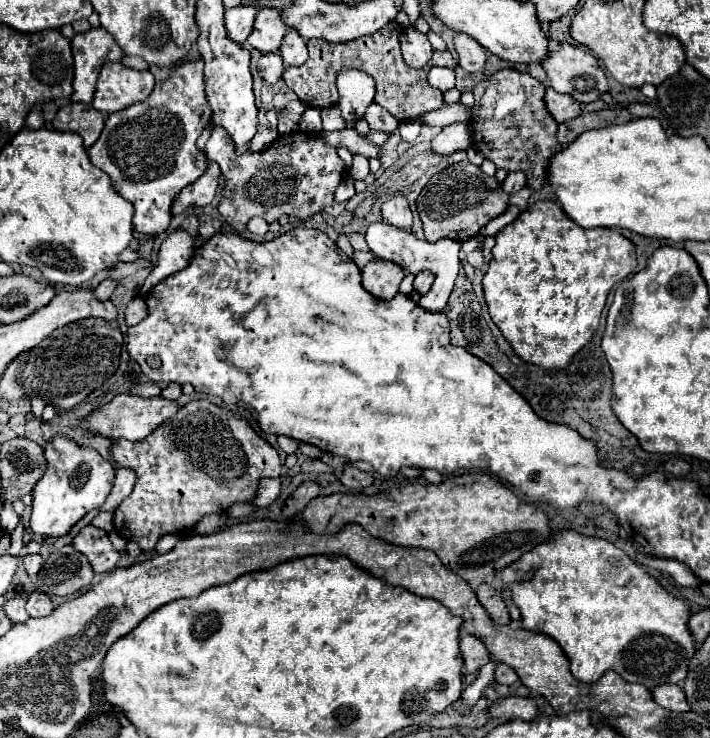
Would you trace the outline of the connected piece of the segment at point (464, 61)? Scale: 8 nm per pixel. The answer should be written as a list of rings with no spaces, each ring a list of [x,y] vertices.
[[[457,33],[453,43],[455,43],[455,51],[459,53],[459,65],[465,71],[477,73],[485,67],[485,49],[473,37],[465,33]]]

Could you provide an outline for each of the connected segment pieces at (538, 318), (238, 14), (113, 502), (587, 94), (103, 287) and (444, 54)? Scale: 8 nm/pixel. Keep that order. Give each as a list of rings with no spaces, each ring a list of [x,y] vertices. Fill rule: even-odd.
[[[539,201],[527,207],[511,225],[495,235],[495,241],[489,269],[483,277],[485,303],[493,323],[523,361],[545,369],[569,367],[573,355],[593,339],[611,287],[635,271],[635,245],[619,231],[607,227],[577,227],[555,201]]]
[[[233,7],[233,9],[225,11],[225,27],[227,27],[229,37],[235,43],[245,45],[247,37],[251,35],[251,29],[253,29],[255,15],[257,15],[257,7]]]
[[[120,467],[116,469],[115,485],[111,495],[107,497],[107,501],[99,507],[99,511],[109,511],[113,513],[117,509],[117,505],[133,491],[136,482],[136,474],[133,470]]]
[[[559,43],[559,51],[549,51],[547,57],[541,61],[541,67],[547,73],[549,87],[553,87],[559,93],[569,93],[581,103],[591,103],[591,101],[599,99],[599,95],[603,91],[609,89],[607,77],[605,77],[603,69],[599,67],[597,57],[593,57],[589,51],[583,51],[569,43]]]
[[[103,279],[103,281],[97,285],[97,289],[95,289],[95,297],[97,297],[99,301],[107,301],[107,299],[111,299],[111,295],[113,295],[115,289],[117,289],[117,281],[113,281],[113,279]]]
[[[435,51],[433,53],[433,59],[431,59],[431,63],[429,63],[429,67],[431,65],[443,65],[443,67],[455,67],[457,63],[455,63],[455,59],[451,57],[451,53],[449,51]]]

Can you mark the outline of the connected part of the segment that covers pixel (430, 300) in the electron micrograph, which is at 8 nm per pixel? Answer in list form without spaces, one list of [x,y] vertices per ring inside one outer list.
[[[371,223],[367,233],[365,233],[365,241],[367,241],[367,245],[369,245],[369,249],[373,251],[375,257],[393,261],[399,267],[403,267],[407,273],[417,275],[423,269],[429,269],[431,273],[435,273],[435,277],[437,277],[435,285],[443,285],[443,293],[427,293],[427,295],[421,297],[419,303],[427,311],[443,311],[445,309],[445,305],[449,301],[449,295],[453,291],[453,283],[455,283],[457,273],[459,273],[459,249],[461,249],[461,245],[457,241],[439,239],[435,243],[429,243],[429,241],[417,239],[413,233],[397,229],[389,223]]]

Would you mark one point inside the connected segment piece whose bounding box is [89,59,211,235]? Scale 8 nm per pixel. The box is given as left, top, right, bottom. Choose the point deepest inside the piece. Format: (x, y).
(148, 149)

